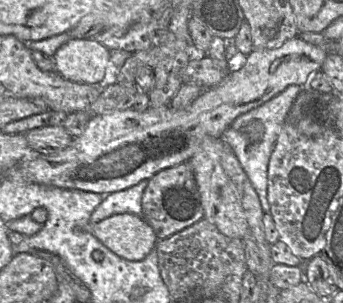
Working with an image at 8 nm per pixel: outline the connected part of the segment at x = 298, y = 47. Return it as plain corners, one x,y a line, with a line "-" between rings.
295,37
276,49
253,49
239,70
230,72
218,85
205,88
204,92
184,109
175,110
167,105
158,108
148,107
143,111
131,108
102,115
91,115
89,110
84,111
89,114
89,123
83,133
74,138
67,148
48,155
36,153
31,149
31,154
16,165
16,171
30,183
63,189
82,190
101,195
128,189
143,180
151,179
164,169
187,162
204,137
220,138
239,115
269,101
289,85
306,86
311,76
320,71
327,54
323,48

